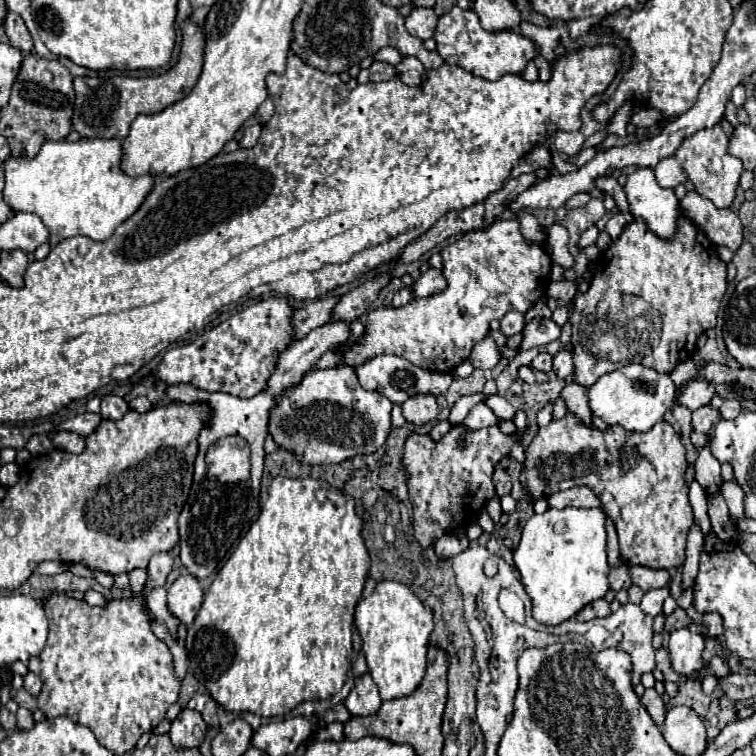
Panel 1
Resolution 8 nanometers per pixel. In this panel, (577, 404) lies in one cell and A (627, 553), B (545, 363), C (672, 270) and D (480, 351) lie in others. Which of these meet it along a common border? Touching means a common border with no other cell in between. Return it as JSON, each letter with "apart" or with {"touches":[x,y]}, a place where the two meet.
{"A":{"touches":[579,419]},"B":"apart","C":{"touches":[580,385]},"D":"apart"}

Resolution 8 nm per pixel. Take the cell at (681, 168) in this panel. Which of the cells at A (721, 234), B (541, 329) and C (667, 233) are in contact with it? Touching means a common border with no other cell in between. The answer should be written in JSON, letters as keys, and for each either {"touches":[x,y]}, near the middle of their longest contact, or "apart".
{"A":{"touches":[711,200]},"B":"apart","C":{"touches":[658,183]}}

